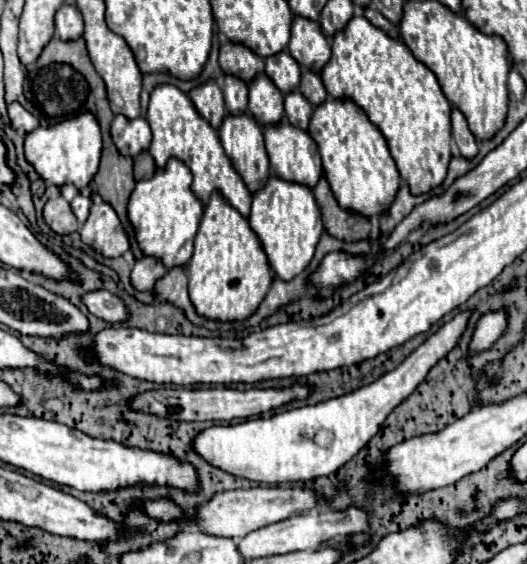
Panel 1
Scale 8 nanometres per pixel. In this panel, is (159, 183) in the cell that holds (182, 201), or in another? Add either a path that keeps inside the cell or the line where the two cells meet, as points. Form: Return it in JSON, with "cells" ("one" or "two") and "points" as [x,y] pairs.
{"cells":"one","points":[[156,194]]}

